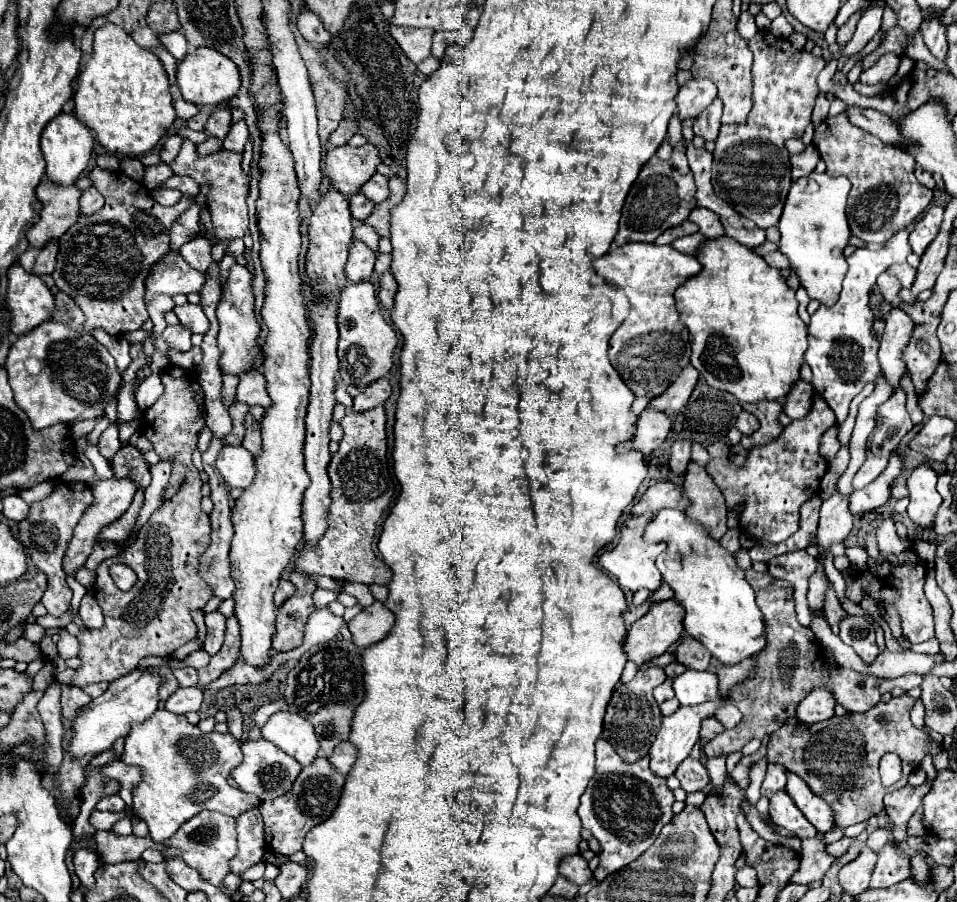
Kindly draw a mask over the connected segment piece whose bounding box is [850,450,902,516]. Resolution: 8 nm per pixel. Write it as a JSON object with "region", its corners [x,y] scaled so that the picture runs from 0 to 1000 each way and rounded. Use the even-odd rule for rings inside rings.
{"region":[[[934,499],[930,510],[928,510],[928,519],[924,521],[922,528],[917,528],[911,537],[907,537],[901,543],[892,543],[888,550],[888,565],[892,568],[892,572],[901,570],[901,568],[909,568],[913,563],[920,563],[922,559],[926,559],[930,554],[930,539],[932,534],[938,530],[940,525],[940,499]]]}

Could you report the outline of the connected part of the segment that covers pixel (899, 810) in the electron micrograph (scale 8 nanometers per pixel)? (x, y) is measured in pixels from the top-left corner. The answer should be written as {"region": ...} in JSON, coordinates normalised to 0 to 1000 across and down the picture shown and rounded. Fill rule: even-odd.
{"region":[[[968,838],[963,843],[963,851],[970,856],[970,867],[955,874],[951,869],[947,869],[943,876],[936,876],[932,880],[928,880],[924,885],[924,896],[926,896],[926,902],[928,907],[932,909],[934,914],[933,927],[934,936],[940,938],[946,945],[950,945],[949,937],[946,935],[945,929],[948,925],[948,911],[951,909],[951,902],[955,902],[955,898],[963,891],[963,882],[968,880],[968,876],[972,874],[974,869],[974,860],[976,860],[976,849],[974,849],[974,840]]]}

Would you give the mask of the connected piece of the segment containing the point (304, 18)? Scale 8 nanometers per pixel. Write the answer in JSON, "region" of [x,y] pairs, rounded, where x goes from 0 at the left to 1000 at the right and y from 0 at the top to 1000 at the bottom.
{"region":[[[322,11],[313,13],[311,33],[326,49],[332,49],[332,51],[343,51],[345,49],[345,42],[347,42],[345,35],[334,27],[334,20],[328,13],[322,13]]]}

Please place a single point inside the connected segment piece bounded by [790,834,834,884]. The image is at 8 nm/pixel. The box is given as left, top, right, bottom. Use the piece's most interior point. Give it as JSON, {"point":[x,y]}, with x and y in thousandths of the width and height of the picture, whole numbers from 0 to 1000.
{"point":[851,956]}

